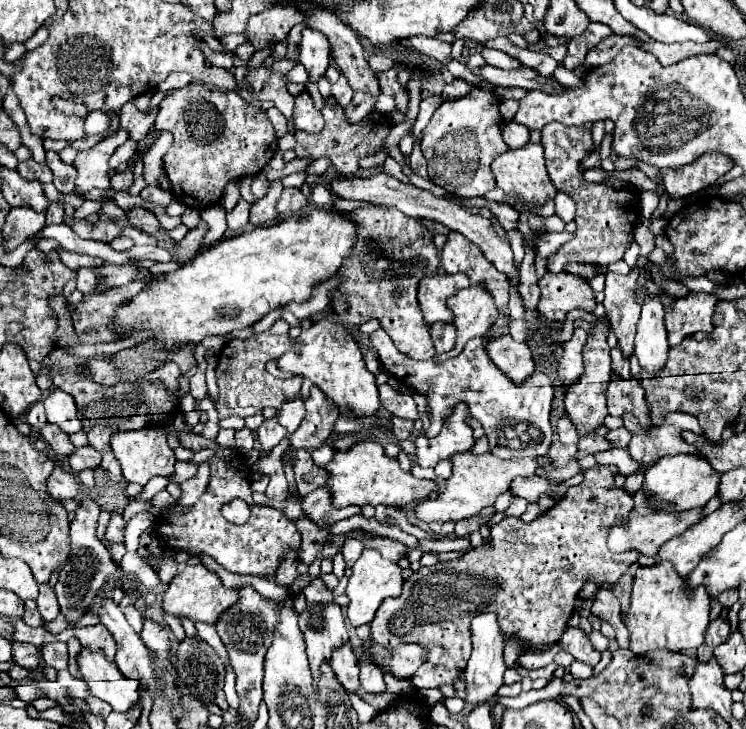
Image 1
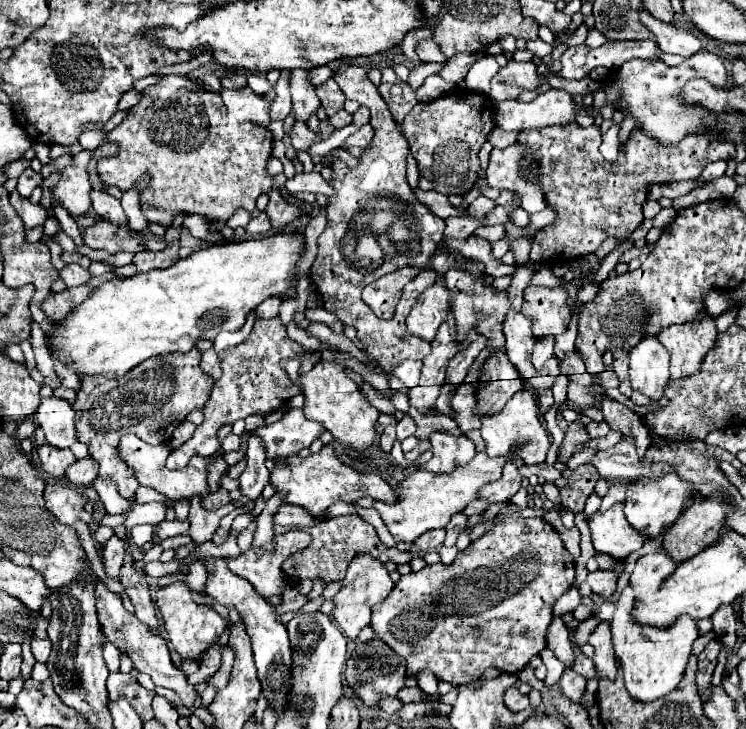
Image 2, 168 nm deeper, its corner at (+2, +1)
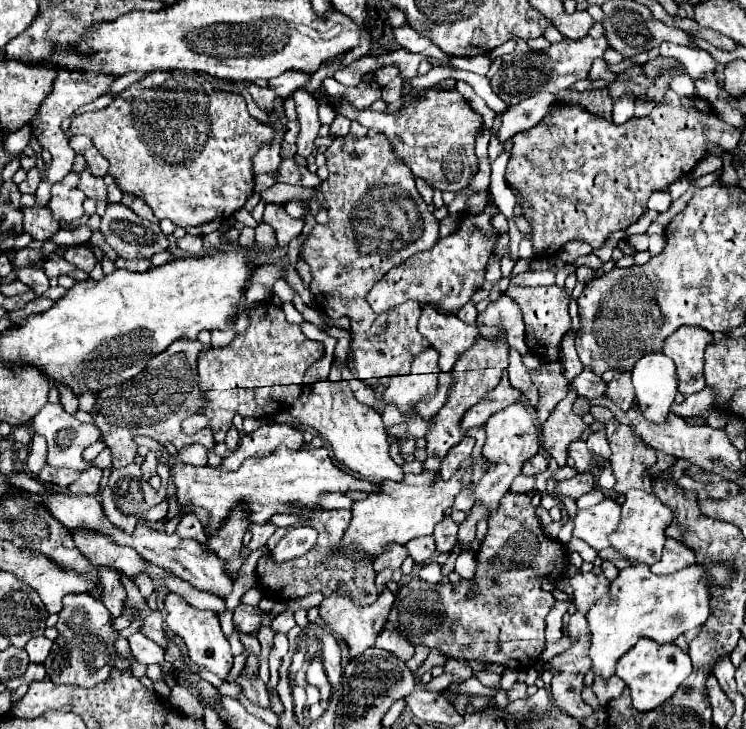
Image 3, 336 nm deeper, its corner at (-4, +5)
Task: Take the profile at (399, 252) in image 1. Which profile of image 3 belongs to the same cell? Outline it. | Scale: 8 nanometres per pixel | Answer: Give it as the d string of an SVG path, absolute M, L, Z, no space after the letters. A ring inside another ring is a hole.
M385 135L335 137L325 157L329 177L321 189L329 205L329 221L313 227L301 251L313 273L311 293L329 317L347 315L351 319L357 379L407 375L413 359L429 345L417 331L421 305L407 301L407 305L399 305L393 311L375 313L365 295L389 269L433 247L439 241L439 221L429 213L427 203L415 189L413 171L405 167L403 159L393 155L393 145L389 145Z

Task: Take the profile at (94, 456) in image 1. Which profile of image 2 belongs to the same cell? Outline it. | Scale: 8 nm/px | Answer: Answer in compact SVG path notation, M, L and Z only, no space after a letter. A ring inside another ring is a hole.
M85 457L85 459L79 459L71 465L71 469L67 469L67 475L65 479L71 483L71 485L77 485L77 487L87 487L91 485L91 481L97 477L99 473L99 465L95 463L93 457Z

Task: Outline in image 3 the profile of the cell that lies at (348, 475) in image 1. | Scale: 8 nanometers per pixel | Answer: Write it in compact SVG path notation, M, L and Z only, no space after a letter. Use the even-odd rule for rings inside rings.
M137 437L137 445L145 445L149 451L159 453L159 457L165 461L173 483L177 483L177 503L180 506L203 507L209 511L211 521L209 527L205 529L207 535L213 535L231 507L237 501L245 501L251 509L251 521L253 523L265 523L277 513L301 513L305 509L315 509L319 507L319 497L323 493L347 493L347 491L379 491L377 483L369 483L363 479L357 479L345 471L341 471L329 457L329 451L325 447L315 447L315 449L299 449L291 451L287 447L279 447L273 455L265 459L247 459L237 471L221 471L217 467L195 467L189 463L173 463L169 465L169 453L167 449L149 439L149 437Z

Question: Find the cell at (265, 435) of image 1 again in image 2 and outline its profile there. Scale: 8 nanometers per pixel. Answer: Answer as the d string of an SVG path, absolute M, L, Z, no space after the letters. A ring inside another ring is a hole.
M249 435L249 443L247 445L249 445L247 447L247 469L239 477L239 491L247 499L257 501L257 497L263 491L263 487L267 485L269 471L265 467L263 447L259 447L259 439L255 439L255 435Z

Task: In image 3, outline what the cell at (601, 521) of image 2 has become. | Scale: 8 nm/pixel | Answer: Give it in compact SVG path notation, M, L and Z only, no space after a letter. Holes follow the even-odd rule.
M607 497L605 501L601 501L591 509L577 511L573 537L583 539L595 551L607 549L609 535L619 527L621 521L619 515L621 515L621 505L613 497Z

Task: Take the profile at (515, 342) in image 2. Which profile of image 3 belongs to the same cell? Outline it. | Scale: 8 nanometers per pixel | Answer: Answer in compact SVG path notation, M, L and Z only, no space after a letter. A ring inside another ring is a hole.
M509 351L509 381L513 387L517 387L525 401L533 407L537 407L537 387L533 387L531 379L529 379L529 369L523 365L523 355L519 351Z

